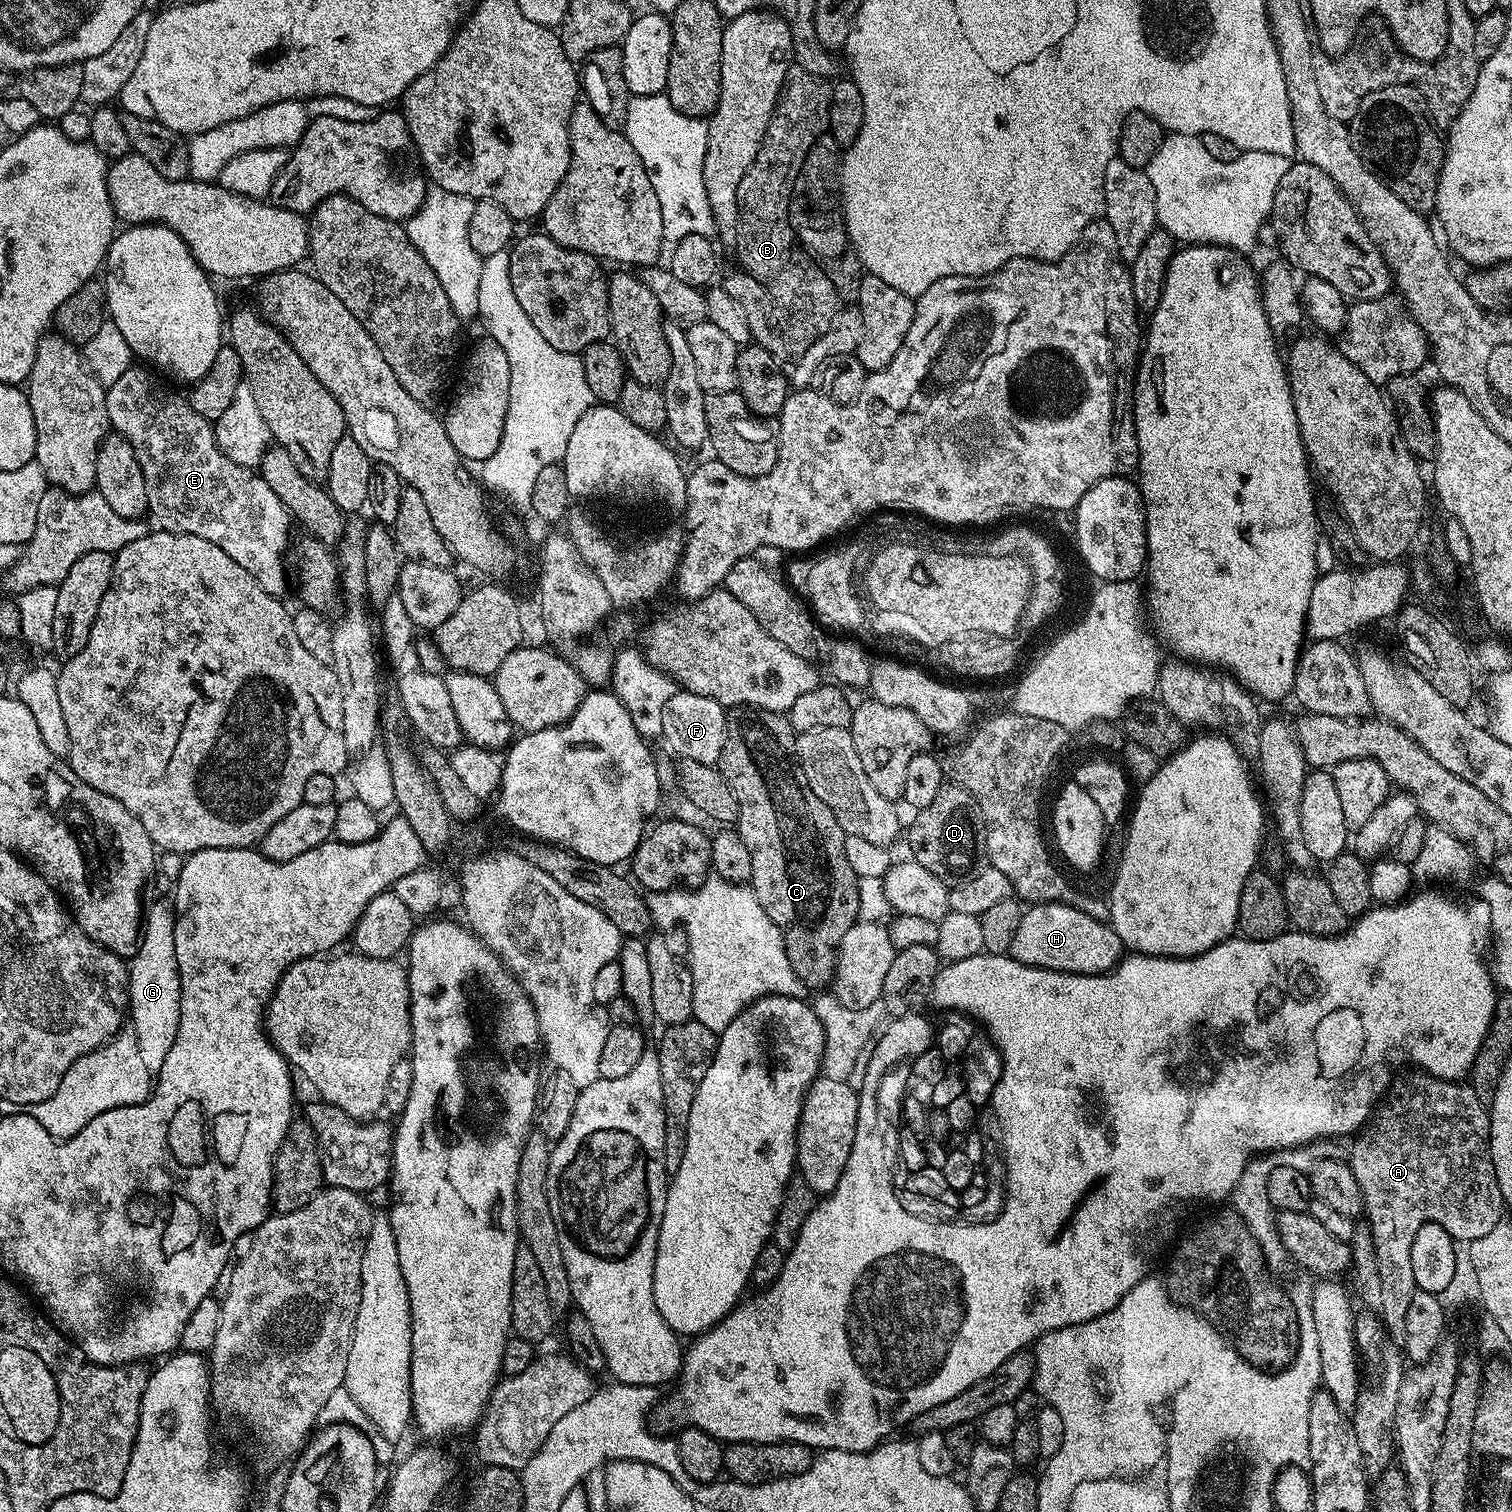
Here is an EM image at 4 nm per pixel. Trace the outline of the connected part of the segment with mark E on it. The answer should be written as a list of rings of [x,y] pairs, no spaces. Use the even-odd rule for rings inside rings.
[[[130,366],[122,374],[122,378],[118,378],[118,382],[110,385],[106,392],[106,410],[108,411],[108,423],[119,435],[125,436],[130,442],[130,446],[134,446],[134,454],[138,458],[138,466],[142,466],[142,478],[146,478],[146,498],[148,499],[148,512],[157,520],[159,527],[166,532],[185,532],[186,534],[194,534],[198,538],[206,538],[206,542],[214,542],[214,546],[218,546],[222,550],[226,550],[226,554],[230,554],[230,558],[234,558],[238,562],[238,566],[242,566],[242,570],[246,570],[256,581],[262,586],[262,590],[266,590],[271,596],[280,598],[285,594],[288,588],[288,576],[284,573],[284,560],[286,564],[286,553],[290,548],[290,539],[288,540],[288,531],[294,528],[294,521],[288,514],[288,507],[278,498],[278,494],[274,494],[274,490],[270,490],[270,486],[266,486],[266,482],[260,477],[259,471],[247,468],[246,466],[238,466],[238,462],[230,462],[230,458],[226,458],[226,454],[220,452],[220,447],[216,441],[216,430],[213,421],[202,418],[202,414],[198,414],[198,410],[194,410],[194,406],[189,404],[183,395],[175,396],[170,389],[164,384],[159,384],[153,373],[147,367]]]

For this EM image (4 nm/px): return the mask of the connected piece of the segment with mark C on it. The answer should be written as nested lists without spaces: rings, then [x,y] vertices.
[[[747,706],[727,709],[726,738],[718,769],[738,802],[734,828],[750,852],[751,890],[770,922],[778,926],[794,974],[798,974],[805,989],[824,990],[831,985],[836,951],[840,949],[842,938],[846,930],[856,924],[860,914],[860,881],[846,860],[846,834],[842,826],[838,826],[830,806],[802,783],[794,767],[796,738],[787,715]]]

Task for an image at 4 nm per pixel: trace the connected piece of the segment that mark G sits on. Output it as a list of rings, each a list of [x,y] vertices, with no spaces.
[[[156,900],[147,905],[144,913],[144,930],[138,950],[128,964],[128,1002],[130,1031],[138,1042],[138,1050],[146,1070],[153,1074],[162,1070],[174,1038],[178,1038],[178,1018],[182,1010],[178,958],[174,958],[174,922],[176,909],[173,901]]]

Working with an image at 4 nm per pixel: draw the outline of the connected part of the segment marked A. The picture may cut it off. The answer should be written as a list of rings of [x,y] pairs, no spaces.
[[[1413,1071],[1413,1076],[1401,1075],[1393,1079],[1383,1100],[1377,1103],[1373,1113],[1368,1118],[1368,1123],[1355,1133],[1352,1144],[1352,1157],[1347,1157],[1346,1163],[1352,1167],[1354,1178],[1358,1178],[1358,1186],[1362,1190],[1364,1199],[1363,1215],[1368,1216],[1368,1224],[1372,1227],[1372,1252],[1376,1255],[1376,1280],[1380,1290],[1380,1321],[1384,1323],[1384,1331],[1389,1337],[1392,1336],[1396,1342],[1403,1341],[1406,1330],[1406,1313],[1410,1307],[1410,1301],[1414,1298],[1414,1285],[1412,1283],[1412,1267],[1410,1266],[1410,1246],[1414,1242],[1414,1234],[1422,1230],[1422,1226],[1427,1224],[1437,1224],[1450,1234],[1457,1242],[1471,1242],[1484,1237],[1498,1222],[1505,1219],[1506,1209],[1502,1190],[1498,1186],[1498,1178],[1494,1174],[1494,1162],[1490,1154],[1490,1122],[1488,1121],[1490,1112],[1482,1102],[1478,1102],[1478,1094],[1474,1094],[1471,1083],[1457,1082],[1455,1080],[1439,1080],[1436,1076],[1430,1076],[1426,1072]]]

